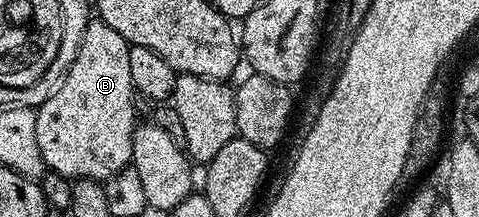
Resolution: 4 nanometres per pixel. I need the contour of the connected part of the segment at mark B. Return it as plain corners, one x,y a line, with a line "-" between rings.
91,20
86,26
76,52
76,60
66,70
60,88
42,106
37,107
36,144
40,144
40,156
51,171
62,174
69,180
92,178
105,180
113,174
127,169
131,165
132,136
136,119
134,119
134,98
136,91
132,84
132,67
128,65
130,43
108,28
101,20

